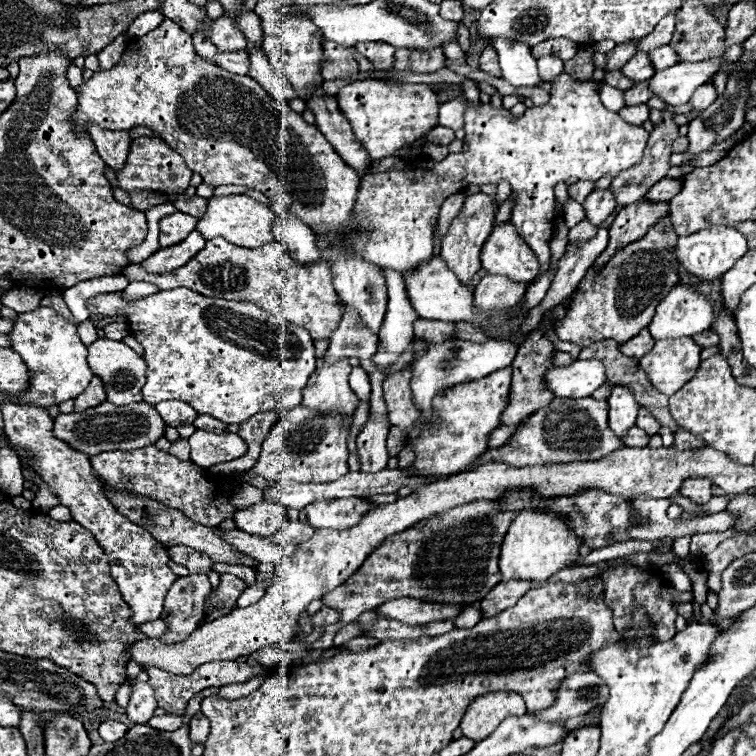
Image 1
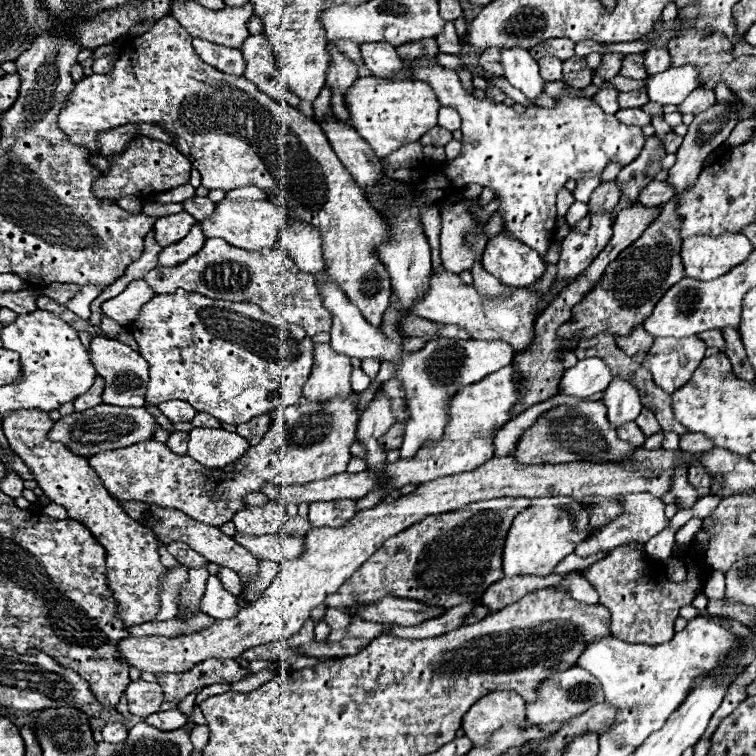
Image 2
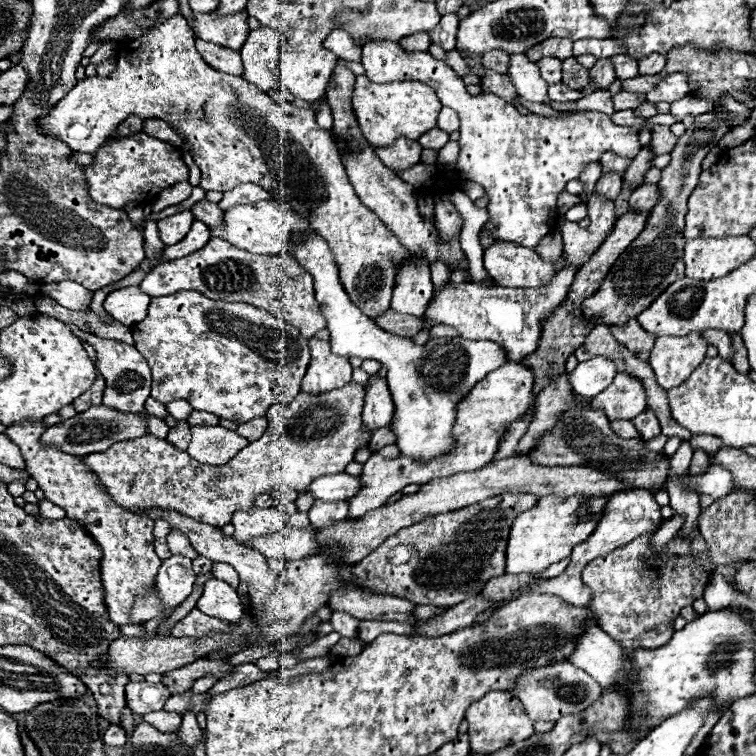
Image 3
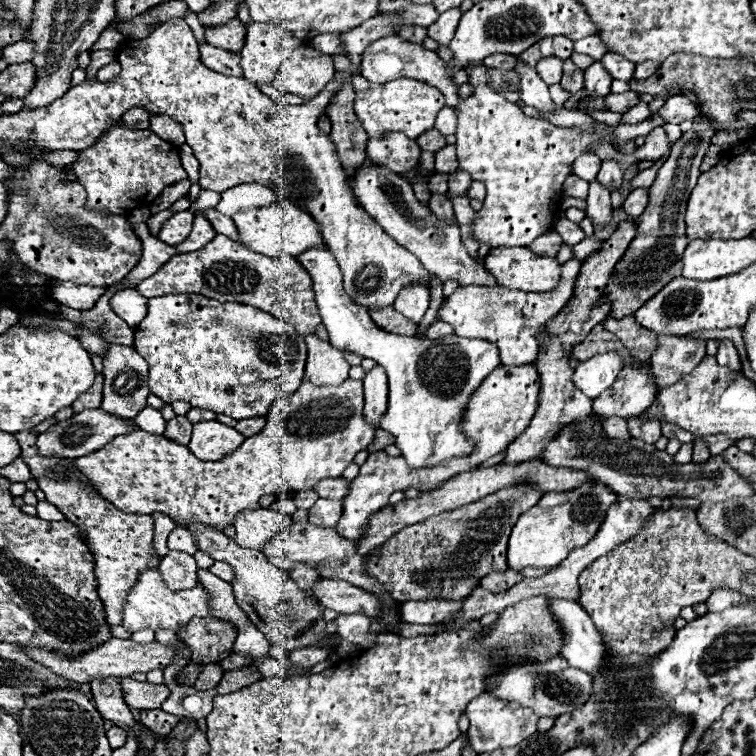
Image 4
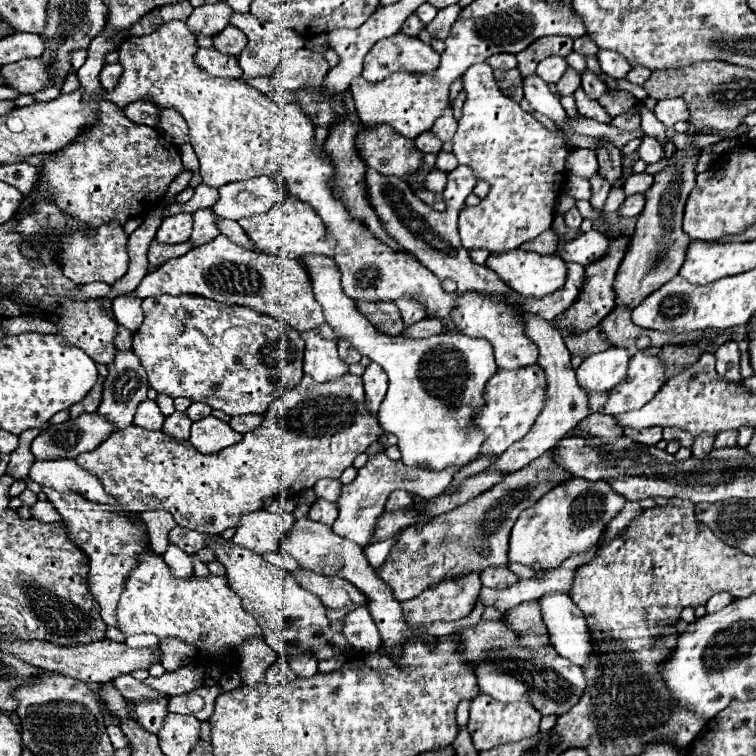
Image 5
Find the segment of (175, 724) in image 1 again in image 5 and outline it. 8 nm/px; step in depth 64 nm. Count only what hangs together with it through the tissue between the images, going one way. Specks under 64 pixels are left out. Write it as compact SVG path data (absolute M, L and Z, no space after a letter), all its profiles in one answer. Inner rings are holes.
M162 698L158 702L138 702L138 704L134 704L132 710L134 710L136 722L142 728L146 728L148 732L156 734L156 730L160 730L164 718L168 716L166 702L168 702L168 698Z

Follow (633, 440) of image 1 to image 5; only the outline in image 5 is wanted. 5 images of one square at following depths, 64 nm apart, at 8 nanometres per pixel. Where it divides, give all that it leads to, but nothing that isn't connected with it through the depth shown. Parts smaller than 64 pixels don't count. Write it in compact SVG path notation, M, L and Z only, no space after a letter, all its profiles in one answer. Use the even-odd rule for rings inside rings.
M590 414L590 418L582 420L574 434L580 434L584 438L588 436L598 436L604 440L614 440L614 438L622 438L624 436L624 428L614 420L614 416L606 416L606 414Z

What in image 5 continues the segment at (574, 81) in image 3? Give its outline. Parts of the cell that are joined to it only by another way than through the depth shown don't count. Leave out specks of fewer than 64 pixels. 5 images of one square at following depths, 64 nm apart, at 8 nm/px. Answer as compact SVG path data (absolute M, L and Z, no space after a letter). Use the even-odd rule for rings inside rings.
M568 66L568 70L564 72L564 76L562 76L560 82L556 84L556 88L558 88L560 96L570 96L570 94L574 94L574 92L580 88L580 74L576 74L576 72Z

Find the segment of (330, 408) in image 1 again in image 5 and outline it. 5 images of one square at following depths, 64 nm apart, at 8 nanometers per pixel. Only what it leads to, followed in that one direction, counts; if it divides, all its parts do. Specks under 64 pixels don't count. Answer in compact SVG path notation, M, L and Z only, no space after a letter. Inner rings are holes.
M318 330L302 332L306 342L304 350L304 374L316 382L332 382L348 372L348 364L340 360L336 340L324 340Z

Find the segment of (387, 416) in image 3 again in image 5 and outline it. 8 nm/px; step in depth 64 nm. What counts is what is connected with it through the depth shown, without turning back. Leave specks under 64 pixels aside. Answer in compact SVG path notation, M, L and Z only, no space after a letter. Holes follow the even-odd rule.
M372 362L366 372L362 374L362 380L364 380L364 390L366 390L366 402L368 402L368 412L372 416L378 414L380 410L380 404L386 396L386 390L388 390L388 378L384 374L384 370Z

